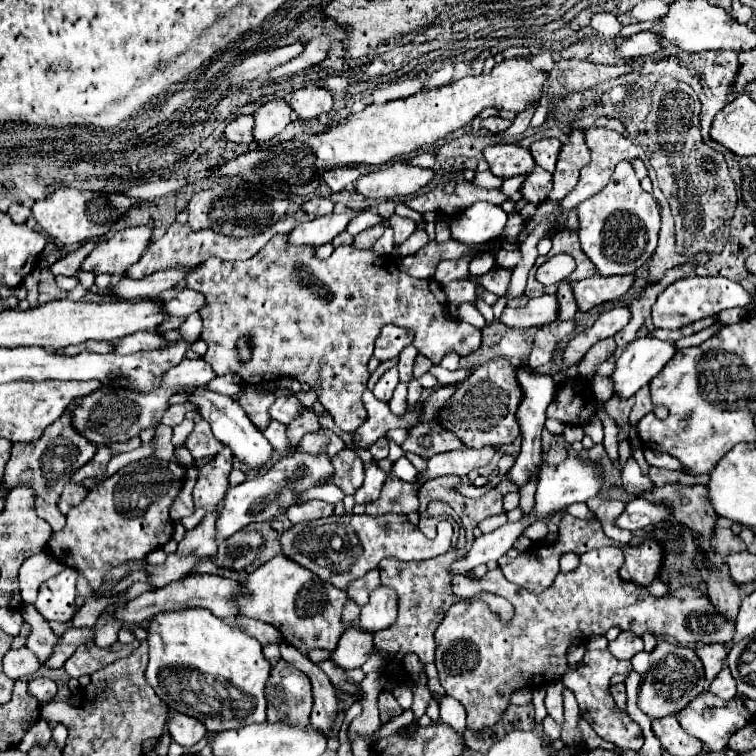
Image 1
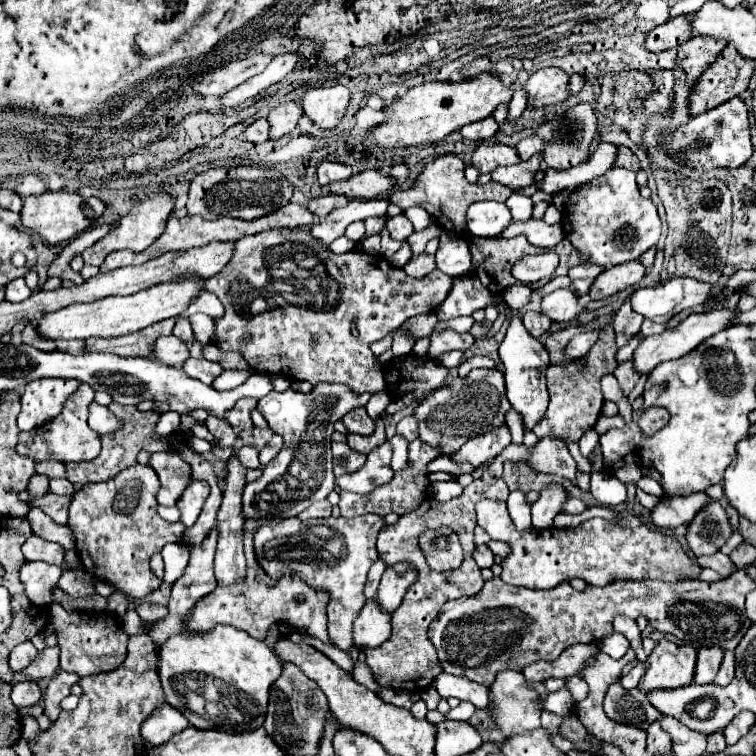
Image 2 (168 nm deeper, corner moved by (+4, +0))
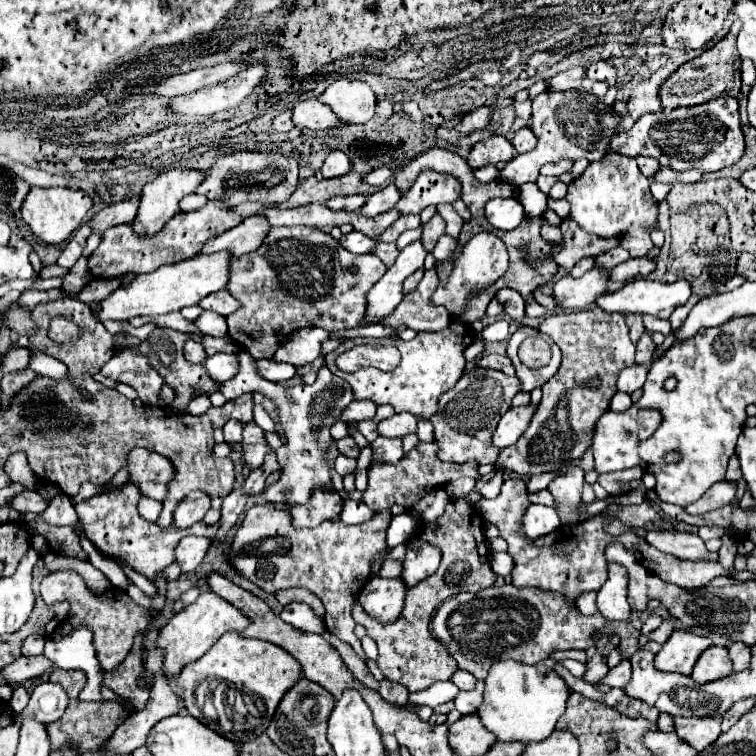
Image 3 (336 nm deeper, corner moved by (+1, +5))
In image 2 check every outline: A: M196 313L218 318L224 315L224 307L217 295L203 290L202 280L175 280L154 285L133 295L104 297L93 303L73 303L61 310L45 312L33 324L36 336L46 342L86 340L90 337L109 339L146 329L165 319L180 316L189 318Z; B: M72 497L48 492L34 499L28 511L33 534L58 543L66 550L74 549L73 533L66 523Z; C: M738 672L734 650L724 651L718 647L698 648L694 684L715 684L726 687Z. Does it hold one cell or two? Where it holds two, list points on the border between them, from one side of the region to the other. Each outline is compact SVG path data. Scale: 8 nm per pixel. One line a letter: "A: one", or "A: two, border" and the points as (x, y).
A: two, border (202, 289), (188, 303), (183, 313), (184, 315)
B: two, border (30, 508), (37, 506), (55, 522), (65, 524)
C: two, border (724, 652), (712, 681), (713, 683)

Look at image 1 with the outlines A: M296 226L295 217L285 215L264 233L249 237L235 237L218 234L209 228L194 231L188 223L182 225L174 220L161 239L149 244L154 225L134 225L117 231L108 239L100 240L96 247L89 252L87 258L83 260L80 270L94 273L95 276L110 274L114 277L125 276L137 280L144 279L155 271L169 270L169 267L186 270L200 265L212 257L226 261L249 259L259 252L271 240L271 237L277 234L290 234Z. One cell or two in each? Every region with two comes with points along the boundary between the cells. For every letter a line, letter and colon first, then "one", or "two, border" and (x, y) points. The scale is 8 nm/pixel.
A: two, border (150, 244), (136, 261), (122, 275)

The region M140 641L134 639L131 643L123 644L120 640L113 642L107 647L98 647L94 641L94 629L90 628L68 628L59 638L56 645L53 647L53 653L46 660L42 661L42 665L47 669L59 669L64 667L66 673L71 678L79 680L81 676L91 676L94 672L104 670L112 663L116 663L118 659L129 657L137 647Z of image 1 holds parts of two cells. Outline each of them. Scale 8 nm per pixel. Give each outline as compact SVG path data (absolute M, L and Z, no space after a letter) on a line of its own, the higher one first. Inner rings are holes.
M68 628L54 645L51 656L42 661L42 665L47 669L62 668L67 659L75 653L77 647L88 643L89 640L94 640L93 628Z
M135 638L131 643L123 644L117 640L107 647L98 647L94 640L89 640L77 647L63 667L71 678L79 680L81 676L91 676L94 672L116 663L118 659L129 657L139 644L140 641Z

